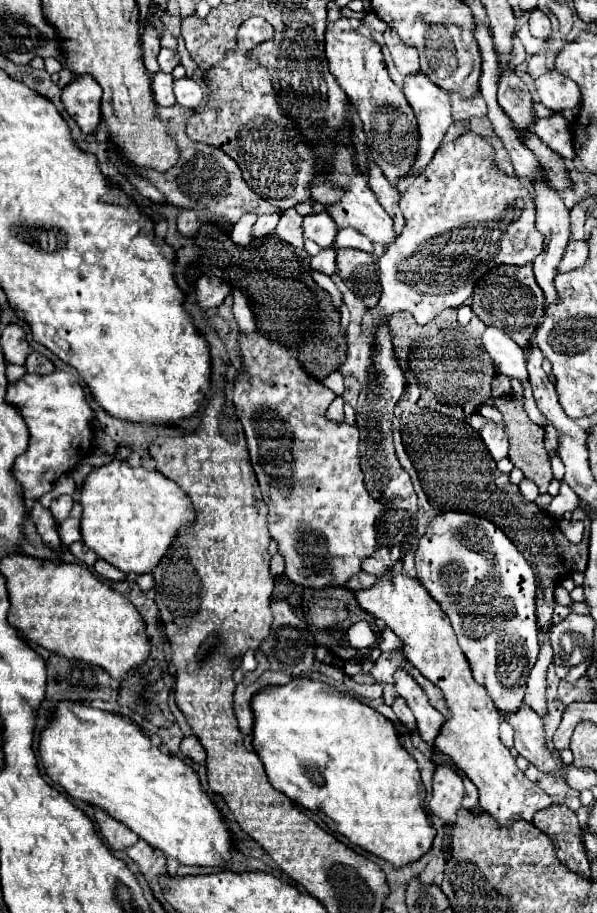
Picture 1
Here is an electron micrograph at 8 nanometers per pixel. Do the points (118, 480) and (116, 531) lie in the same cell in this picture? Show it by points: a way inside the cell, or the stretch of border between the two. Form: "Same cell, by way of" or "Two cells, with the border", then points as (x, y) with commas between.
Same cell, by way of (125, 512), (117, 531)

